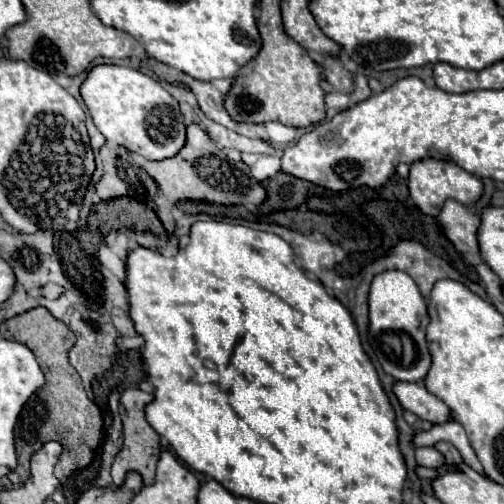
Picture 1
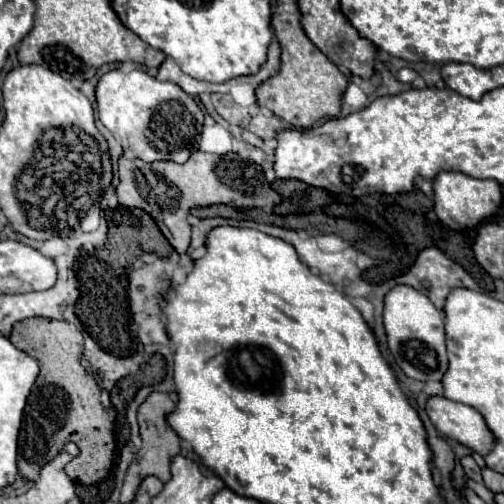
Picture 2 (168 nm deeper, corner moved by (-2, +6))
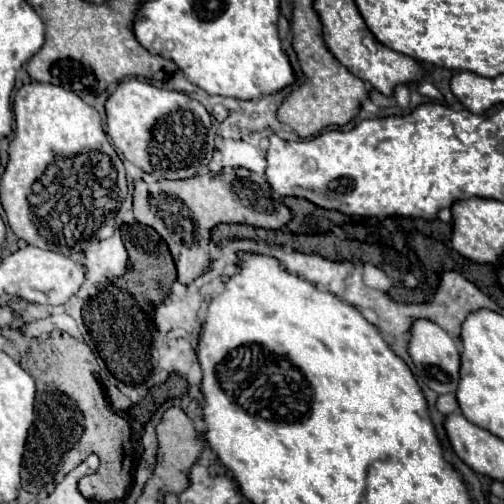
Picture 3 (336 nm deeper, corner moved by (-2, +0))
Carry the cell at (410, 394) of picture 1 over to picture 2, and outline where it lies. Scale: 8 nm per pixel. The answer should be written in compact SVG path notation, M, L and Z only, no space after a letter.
M433 396L425 406L433 426L447 438L485 456L493 450L495 438L485 418L471 406L453 402L445 396Z

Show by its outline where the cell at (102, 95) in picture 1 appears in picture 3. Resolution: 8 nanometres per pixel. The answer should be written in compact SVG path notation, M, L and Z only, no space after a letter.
M131 78L119 82L117 90L107 98L105 102L105 114L107 114L107 136L111 138L113 146L123 152L123 156L139 166L141 170L153 174L157 180L161 178L189 178L197 174L209 172L207 164L215 150L215 128L211 124L211 114L205 110L205 106L187 94L163 90L149 82Z

